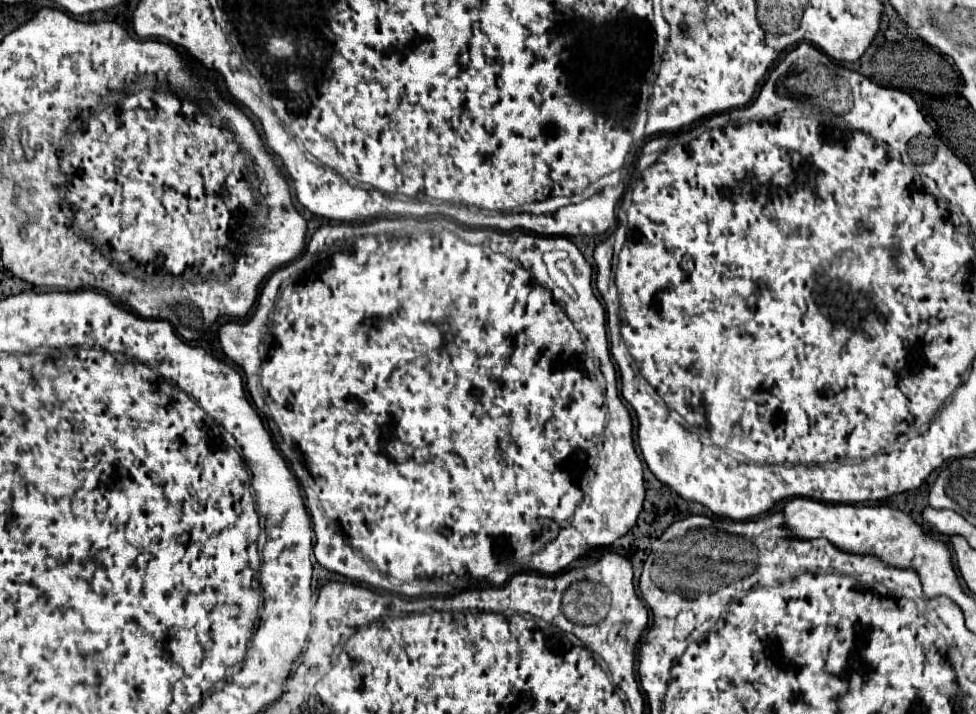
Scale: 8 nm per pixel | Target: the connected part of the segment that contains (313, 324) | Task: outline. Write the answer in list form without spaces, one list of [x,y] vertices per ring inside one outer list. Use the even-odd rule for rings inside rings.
[[[385,214],[376,218],[378,220],[370,224],[320,226],[312,234],[304,254],[278,268],[268,278],[254,314],[246,320],[230,320],[218,328],[218,340],[224,354],[244,370],[254,405],[258,410],[264,408],[276,446],[292,464],[294,474],[306,490],[312,528],[316,534],[314,556],[318,564],[350,580],[414,598],[466,590],[482,580],[490,582],[490,576],[500,568],[506,570],[506,578],[518,572],[558,574],[574,560],[614,544],[636,524],[644,502],[644,478],[642,462],[634,450],[632,418],[617,388],[606,314],[590,286],[592,266],[567,236],[531,236],[520,231],[504,233],[493,229],[463,228],[457,220],[442,214],[396,217]],[[260,340],[264,340],[266,348],[264,358],[258,354]],[[598,368],[602,378],[596,374]],[[562,528],[564,538],[558,538]]]

